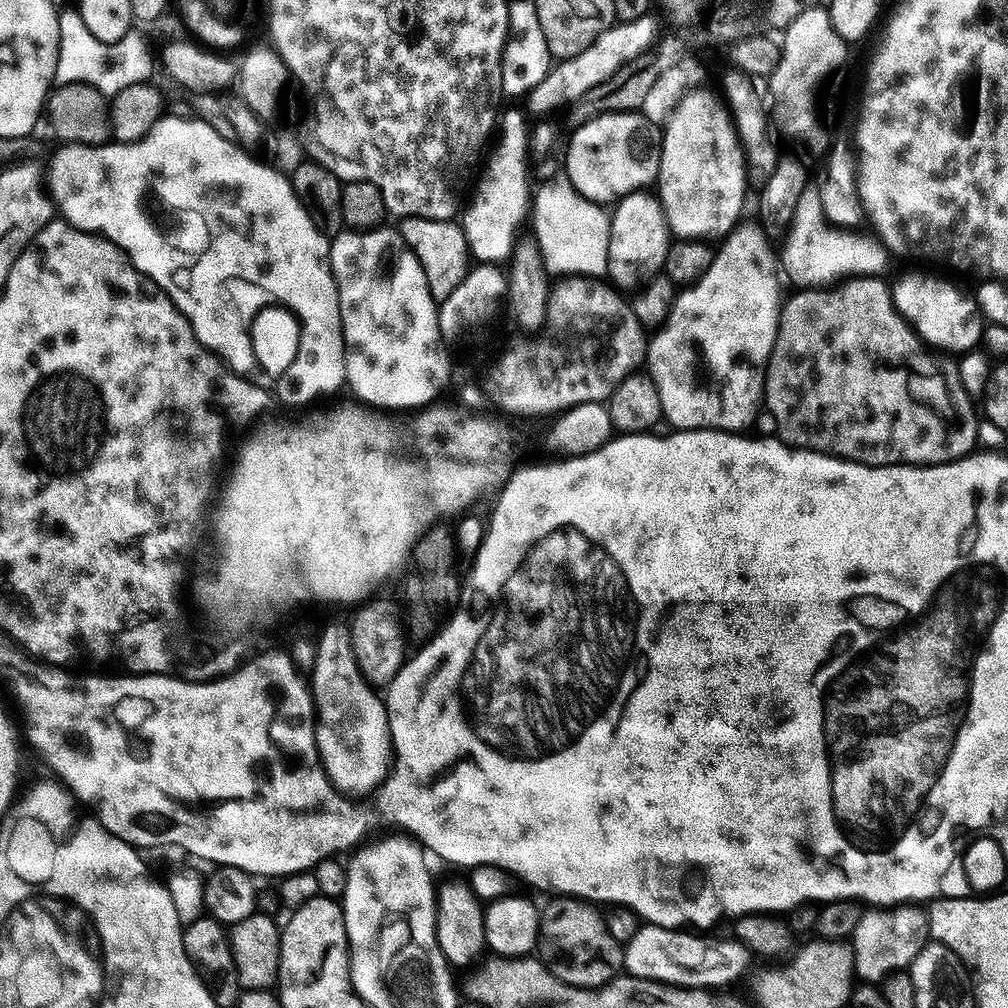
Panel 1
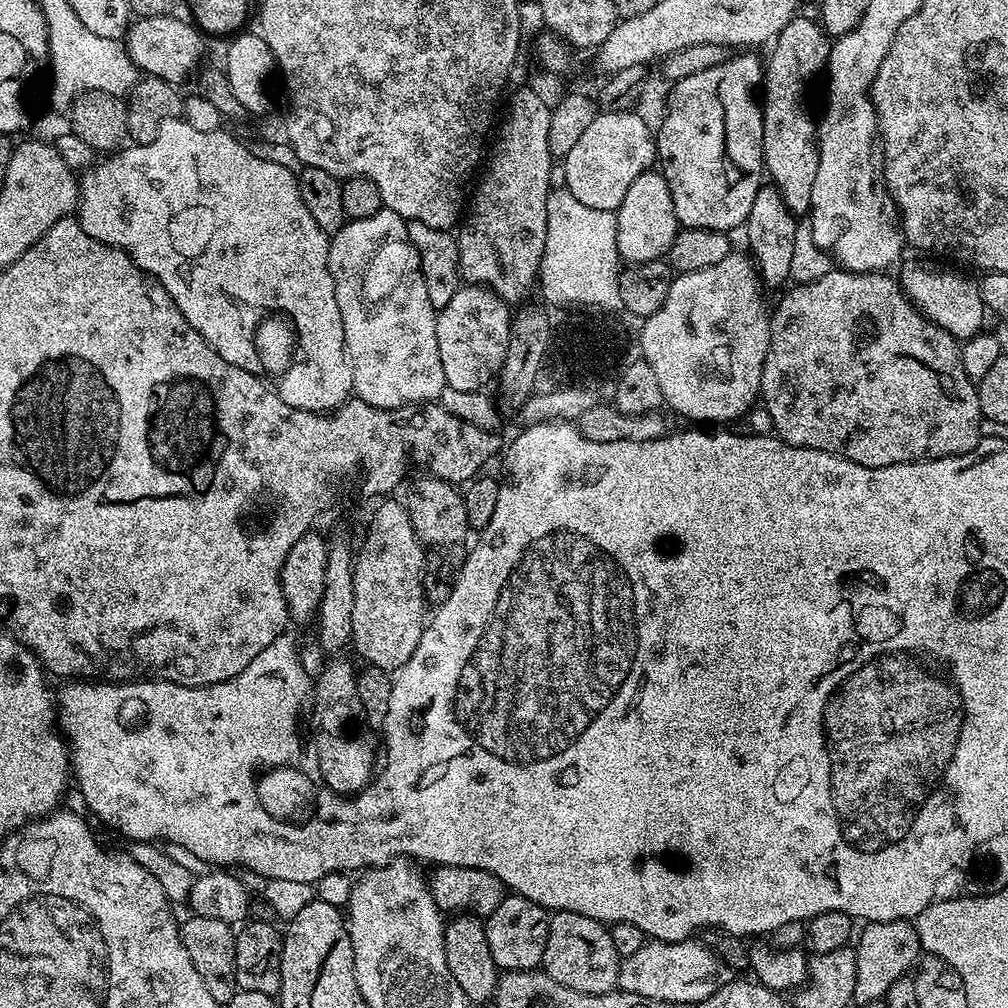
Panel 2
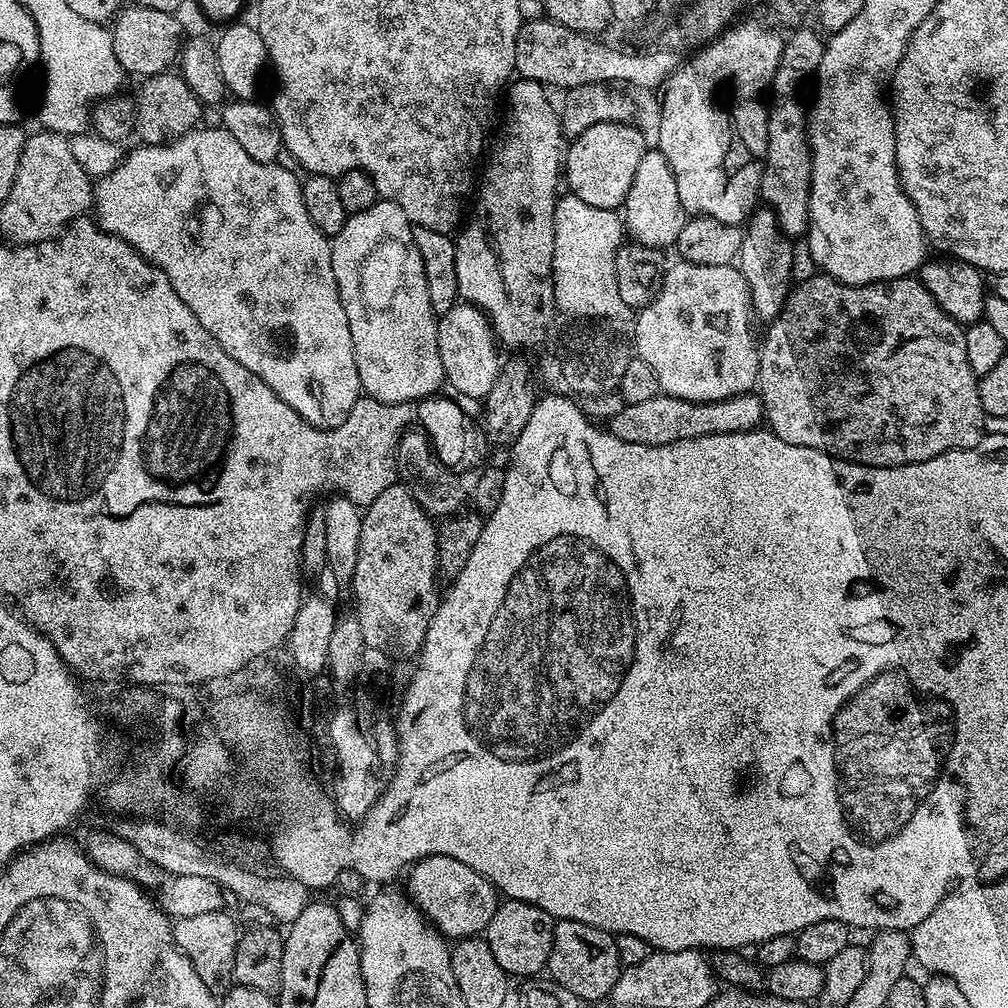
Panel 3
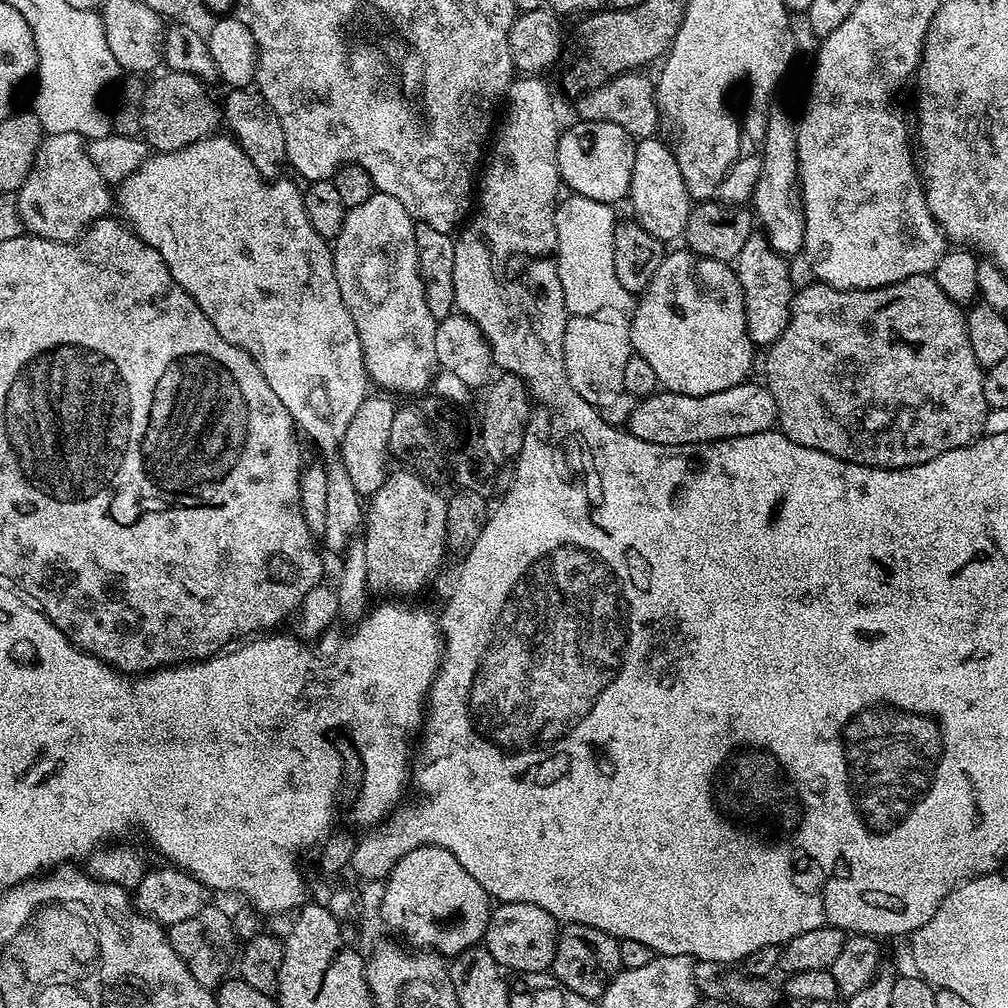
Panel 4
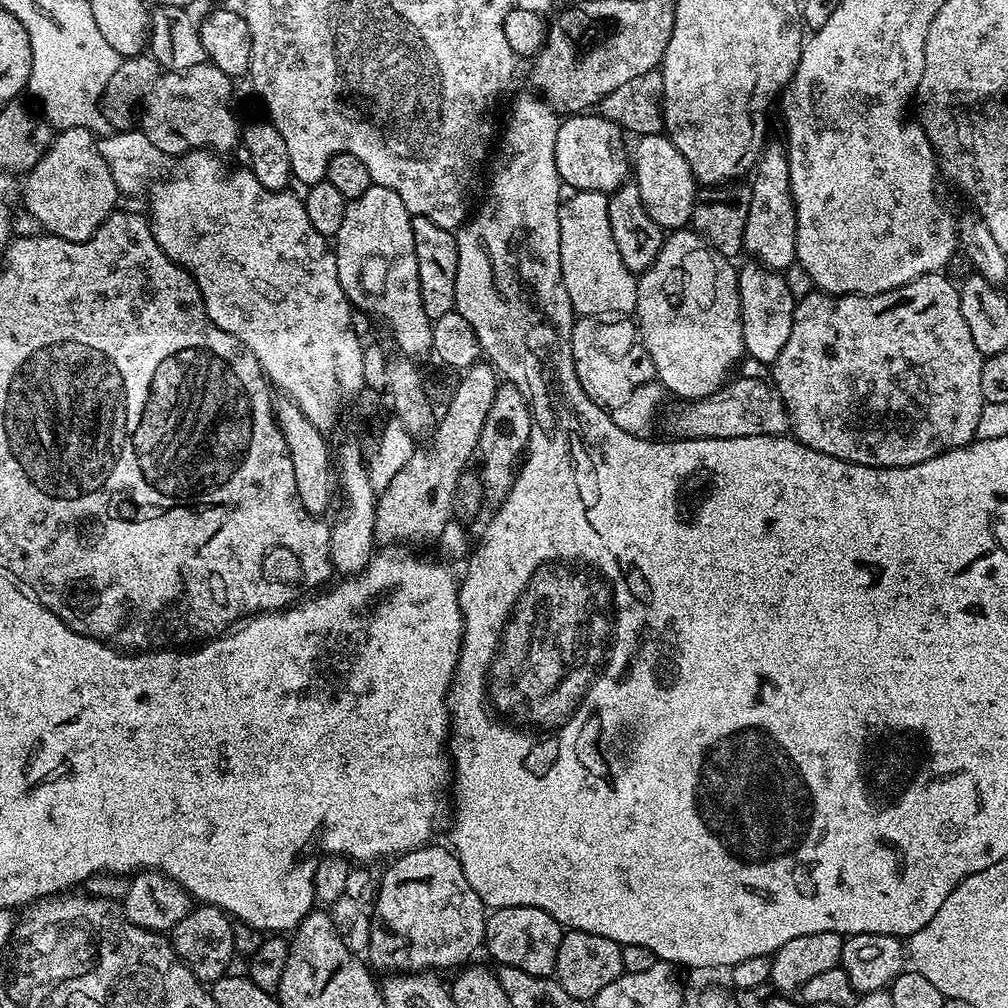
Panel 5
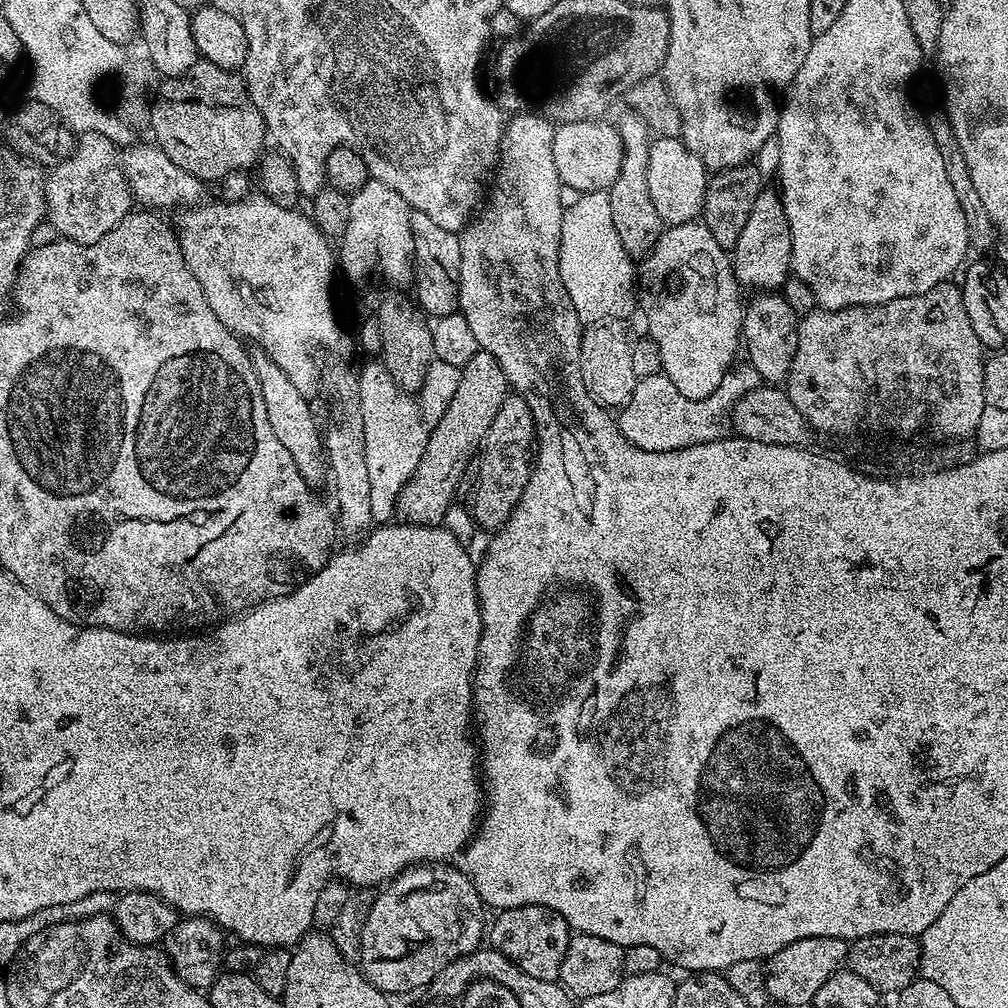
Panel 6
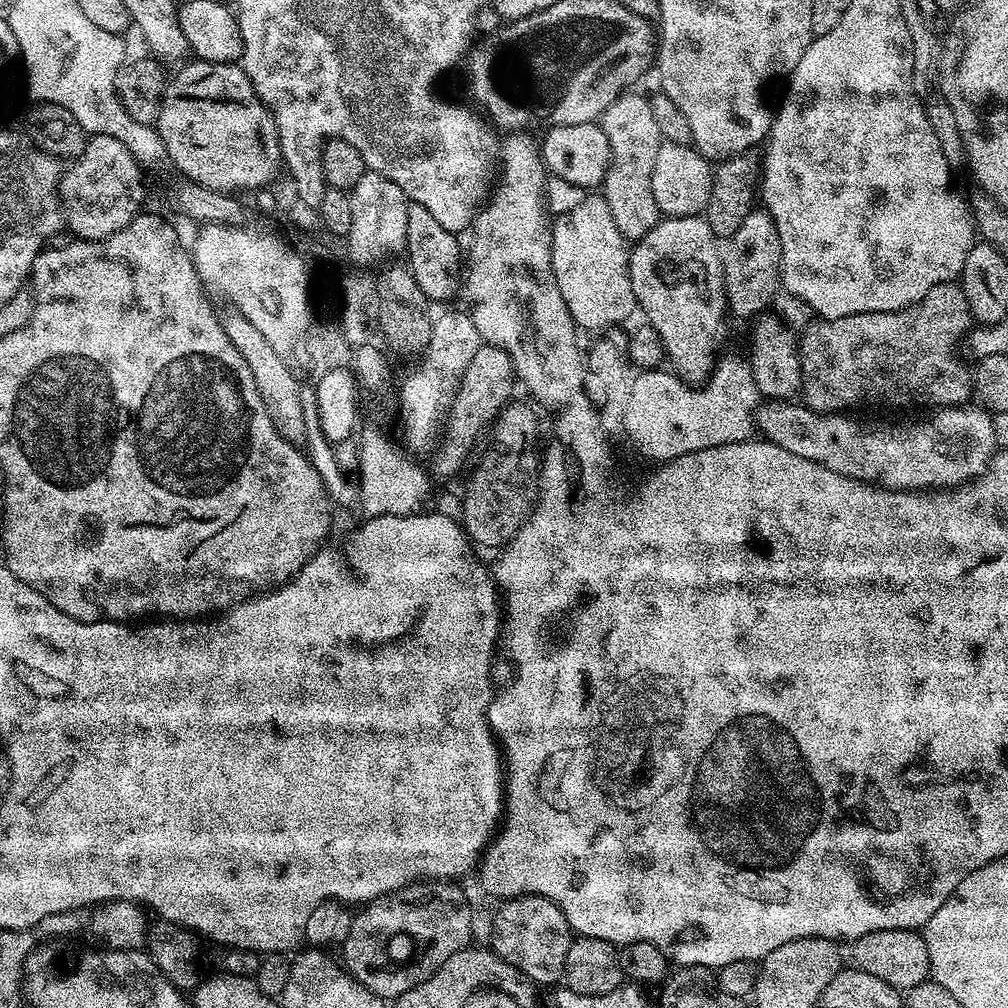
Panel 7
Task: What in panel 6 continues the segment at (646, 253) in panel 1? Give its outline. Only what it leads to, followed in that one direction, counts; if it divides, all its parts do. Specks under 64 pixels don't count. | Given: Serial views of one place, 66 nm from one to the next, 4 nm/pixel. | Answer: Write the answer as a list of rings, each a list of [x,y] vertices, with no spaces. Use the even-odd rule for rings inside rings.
[[[656,136],[650,146],[650,158],[646,162],[646,187],[650,190],[650,202],[665,225],[690,224],[701,215],[704,196],[708,193],[709,169],[675,136]]]

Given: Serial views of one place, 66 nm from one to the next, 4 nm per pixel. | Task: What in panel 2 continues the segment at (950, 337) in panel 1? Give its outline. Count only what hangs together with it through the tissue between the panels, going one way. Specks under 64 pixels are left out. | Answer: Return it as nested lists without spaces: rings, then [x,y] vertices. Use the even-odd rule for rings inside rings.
[[[905,259],[899,265],[900,289],[908,295],[909,300],[919,308],[926,319],[933,320],[942,330],[955,336],[957,341],[963,342],[980,334],[985,327],[983,324],[986,309],[982,302],[979,283],[960,272],[955,272],[952,268],[939,268],[938,265],[931,264],[936,263],[931,259],[920,259],[924,260]]]

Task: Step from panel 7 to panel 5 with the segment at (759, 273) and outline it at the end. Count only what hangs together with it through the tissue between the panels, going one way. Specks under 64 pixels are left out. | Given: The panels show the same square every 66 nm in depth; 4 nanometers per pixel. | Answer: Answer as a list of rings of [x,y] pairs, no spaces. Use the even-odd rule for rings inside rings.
[[[765,143],[751,173],[750,185],[743,251],[765,268],[787,270],[796,264],[796,207],[790,190],[788,149],[783,143]]]

